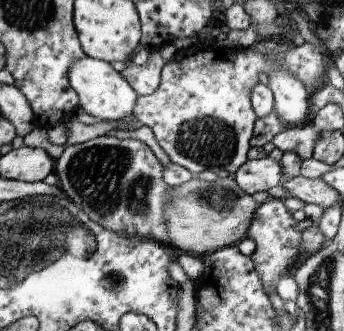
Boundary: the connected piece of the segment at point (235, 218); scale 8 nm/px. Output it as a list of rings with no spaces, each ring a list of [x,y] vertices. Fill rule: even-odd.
[[[193,175],[188,183],[172,187],[172,197],[164,213],[168,221],[168,239],[174,248],[199,259],[202,255],[239,244],[257,211],[252,194],[240,189],[235,179],[219,177],[216,181],[206,181]]]

